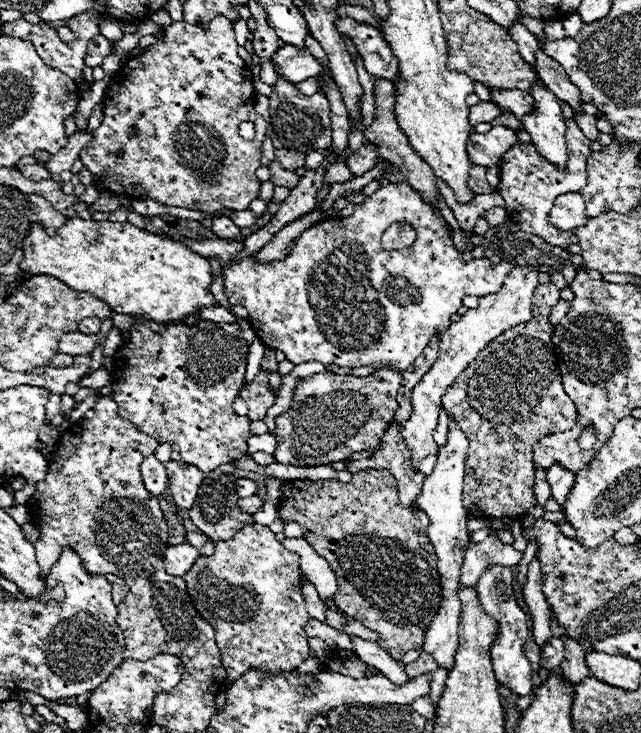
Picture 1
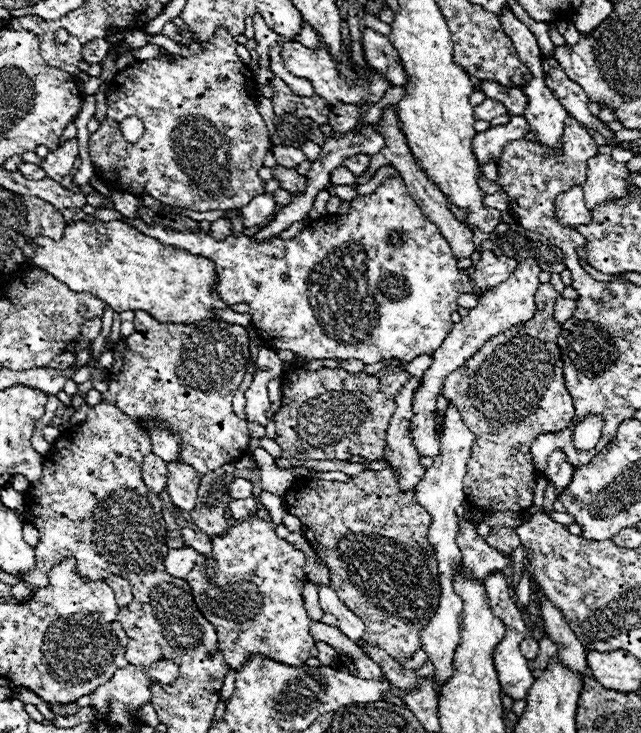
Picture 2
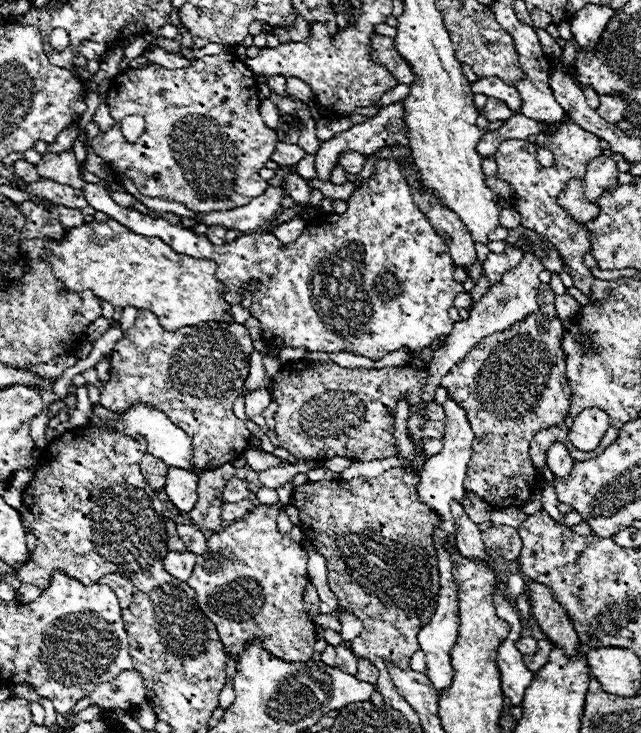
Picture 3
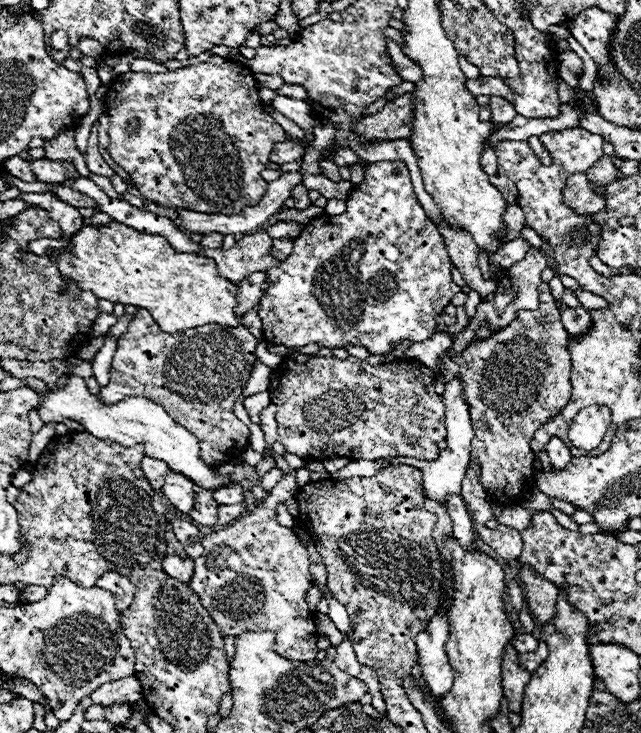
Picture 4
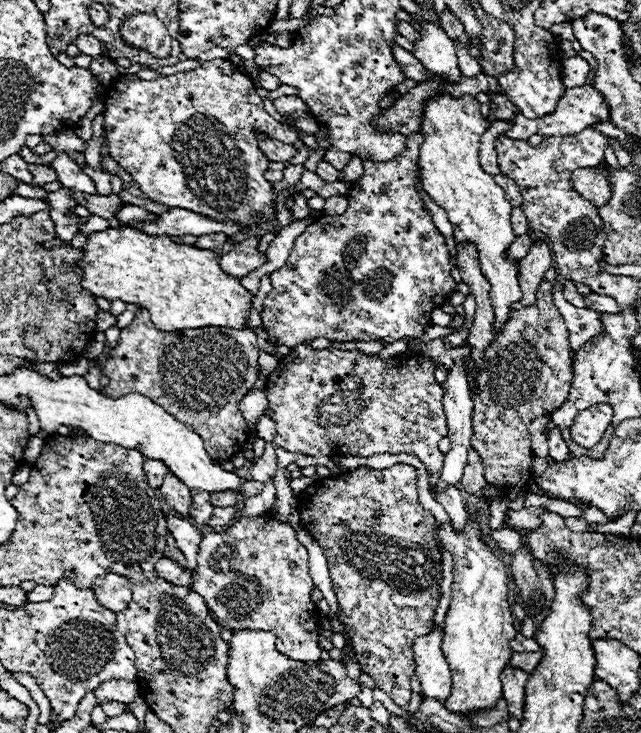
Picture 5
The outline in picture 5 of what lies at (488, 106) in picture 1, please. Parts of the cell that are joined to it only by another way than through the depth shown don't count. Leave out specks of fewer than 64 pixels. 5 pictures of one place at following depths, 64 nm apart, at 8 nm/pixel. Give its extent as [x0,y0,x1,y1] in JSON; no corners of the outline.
[492,94,520,120]

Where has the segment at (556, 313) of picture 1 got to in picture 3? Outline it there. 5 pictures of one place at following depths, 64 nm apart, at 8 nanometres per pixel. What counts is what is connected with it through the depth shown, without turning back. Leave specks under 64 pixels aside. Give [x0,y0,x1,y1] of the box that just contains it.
[556,294,580,322]

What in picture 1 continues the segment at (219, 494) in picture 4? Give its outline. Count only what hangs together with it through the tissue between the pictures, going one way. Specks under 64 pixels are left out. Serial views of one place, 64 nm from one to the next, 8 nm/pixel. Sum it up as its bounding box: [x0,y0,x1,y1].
[236,478,258,498]

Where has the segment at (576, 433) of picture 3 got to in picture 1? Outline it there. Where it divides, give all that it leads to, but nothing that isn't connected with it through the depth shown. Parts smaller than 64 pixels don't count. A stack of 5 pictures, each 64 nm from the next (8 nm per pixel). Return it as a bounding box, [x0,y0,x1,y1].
[578,426,596,450]

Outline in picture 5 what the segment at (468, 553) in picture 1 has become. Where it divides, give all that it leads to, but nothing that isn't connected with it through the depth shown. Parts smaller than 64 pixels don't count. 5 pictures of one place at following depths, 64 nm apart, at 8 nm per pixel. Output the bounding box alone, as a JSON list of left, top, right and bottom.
[264,342,468,528]

